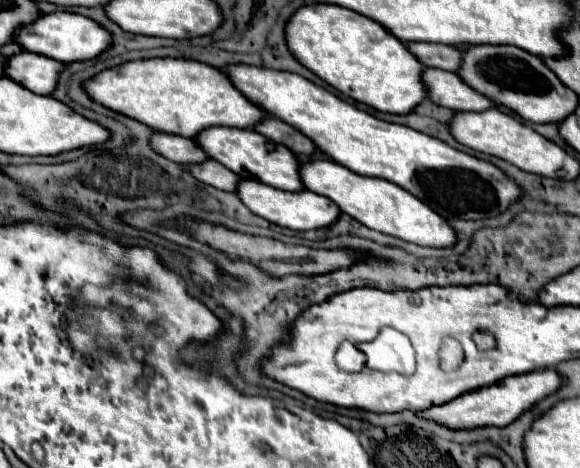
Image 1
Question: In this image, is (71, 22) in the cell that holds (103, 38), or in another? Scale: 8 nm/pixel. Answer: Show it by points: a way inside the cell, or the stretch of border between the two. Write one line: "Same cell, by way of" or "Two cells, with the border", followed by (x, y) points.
Same cell, by way of (88, 25)

